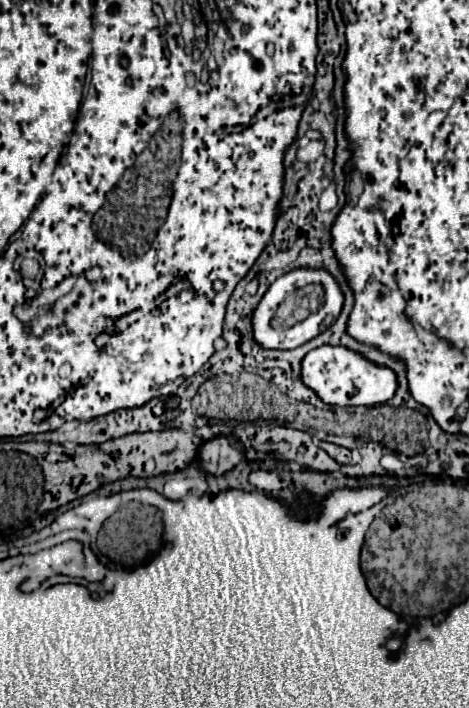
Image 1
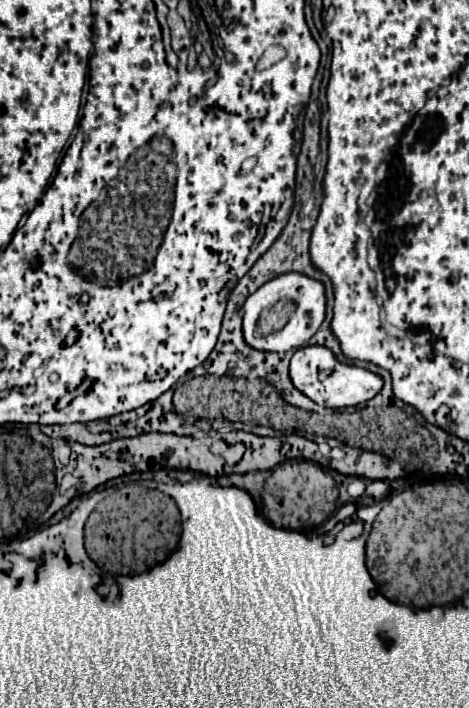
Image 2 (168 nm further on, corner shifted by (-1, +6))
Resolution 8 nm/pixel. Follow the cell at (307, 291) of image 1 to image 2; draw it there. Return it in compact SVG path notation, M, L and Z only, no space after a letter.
M286 272L248 296L244 304L244 338L264 352L286 352L308 342L326 318L326 288L320 280L300 272Z

